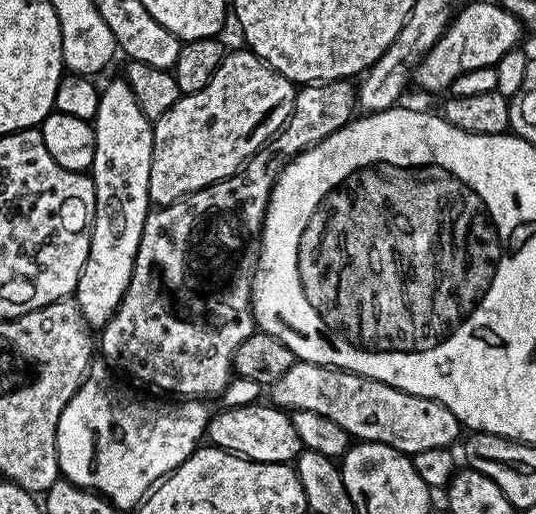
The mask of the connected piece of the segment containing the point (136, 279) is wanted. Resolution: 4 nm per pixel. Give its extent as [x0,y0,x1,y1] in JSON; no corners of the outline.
[97,79,357,399]

